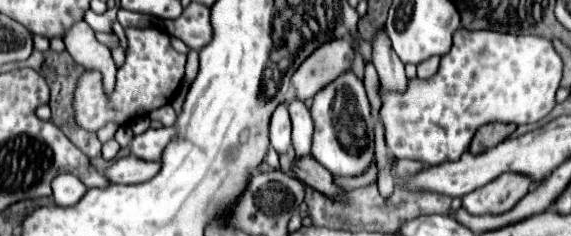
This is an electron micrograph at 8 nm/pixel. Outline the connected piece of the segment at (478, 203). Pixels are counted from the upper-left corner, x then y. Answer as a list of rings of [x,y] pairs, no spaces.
[[[504,173],[488,185],[468,193],[462,199],[462,207],[470,215],[502,215],[530,191],[530,185],[532,181],[524,175]]]

